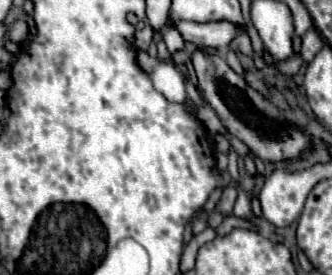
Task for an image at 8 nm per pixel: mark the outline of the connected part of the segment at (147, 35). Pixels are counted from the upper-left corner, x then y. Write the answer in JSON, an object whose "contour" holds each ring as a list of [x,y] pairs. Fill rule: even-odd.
{"contour":[[[145,24],[141,30],[135,32],[135,46],[137,46],[139,50],[149,50],[151,40],[153,40],[153,30],[151,30],[151,26]]]}

